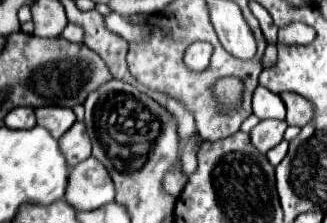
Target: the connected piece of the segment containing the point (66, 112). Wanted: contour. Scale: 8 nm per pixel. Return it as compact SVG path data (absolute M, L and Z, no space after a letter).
M38 107L36 109L38 125L46 127L56 139L60 139L76 121L76 115L68 107Z

